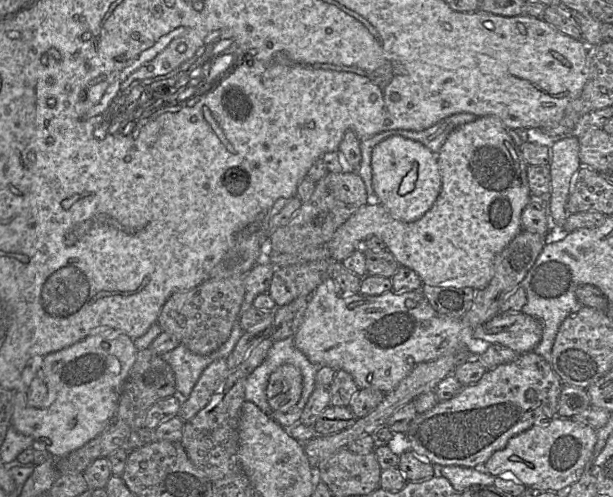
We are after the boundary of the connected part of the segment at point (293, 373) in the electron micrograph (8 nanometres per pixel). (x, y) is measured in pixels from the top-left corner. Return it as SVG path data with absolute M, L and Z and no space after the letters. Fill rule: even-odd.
M283 364L268 379L268 403L274 411L286 412L297 404L302 389L303 377L300 369L292 364Z

